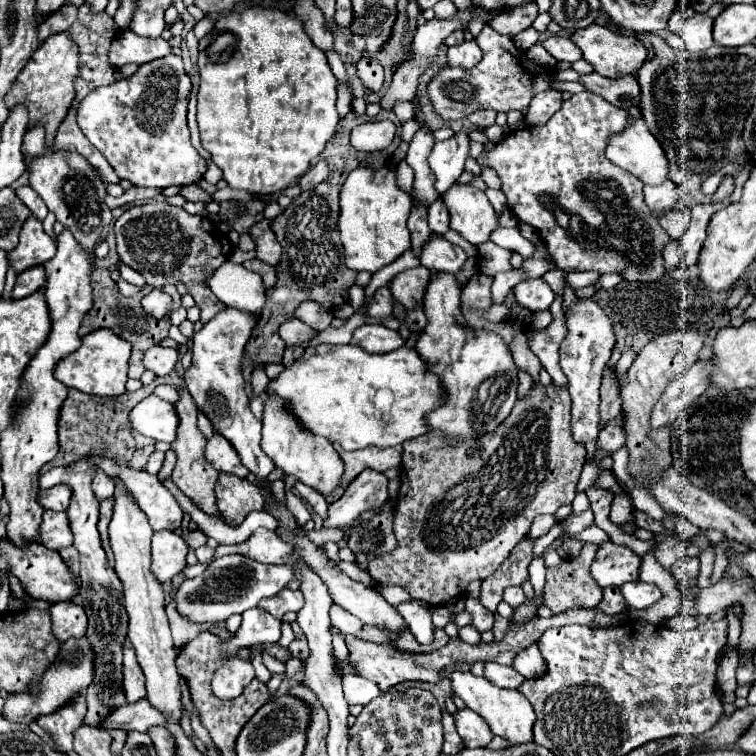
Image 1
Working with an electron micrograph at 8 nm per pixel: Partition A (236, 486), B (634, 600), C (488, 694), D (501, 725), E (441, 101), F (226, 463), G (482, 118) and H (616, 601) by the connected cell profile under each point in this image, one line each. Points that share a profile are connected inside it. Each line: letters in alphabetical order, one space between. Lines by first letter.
A
B
C D
E
F
G
H

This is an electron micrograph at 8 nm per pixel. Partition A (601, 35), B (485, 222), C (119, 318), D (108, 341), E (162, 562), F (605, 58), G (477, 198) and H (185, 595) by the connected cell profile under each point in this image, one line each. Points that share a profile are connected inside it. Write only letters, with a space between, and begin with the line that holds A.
A F
B G
C
D
E
H

